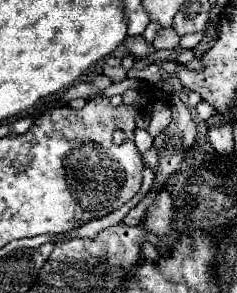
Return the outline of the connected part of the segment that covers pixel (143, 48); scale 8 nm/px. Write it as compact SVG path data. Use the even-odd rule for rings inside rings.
M137 36L137 38L127 38L125 40L125 44L127 44L127 48L135 54L135 56L147 56L149 54L149 44L145 42L145 38L143 36Z

